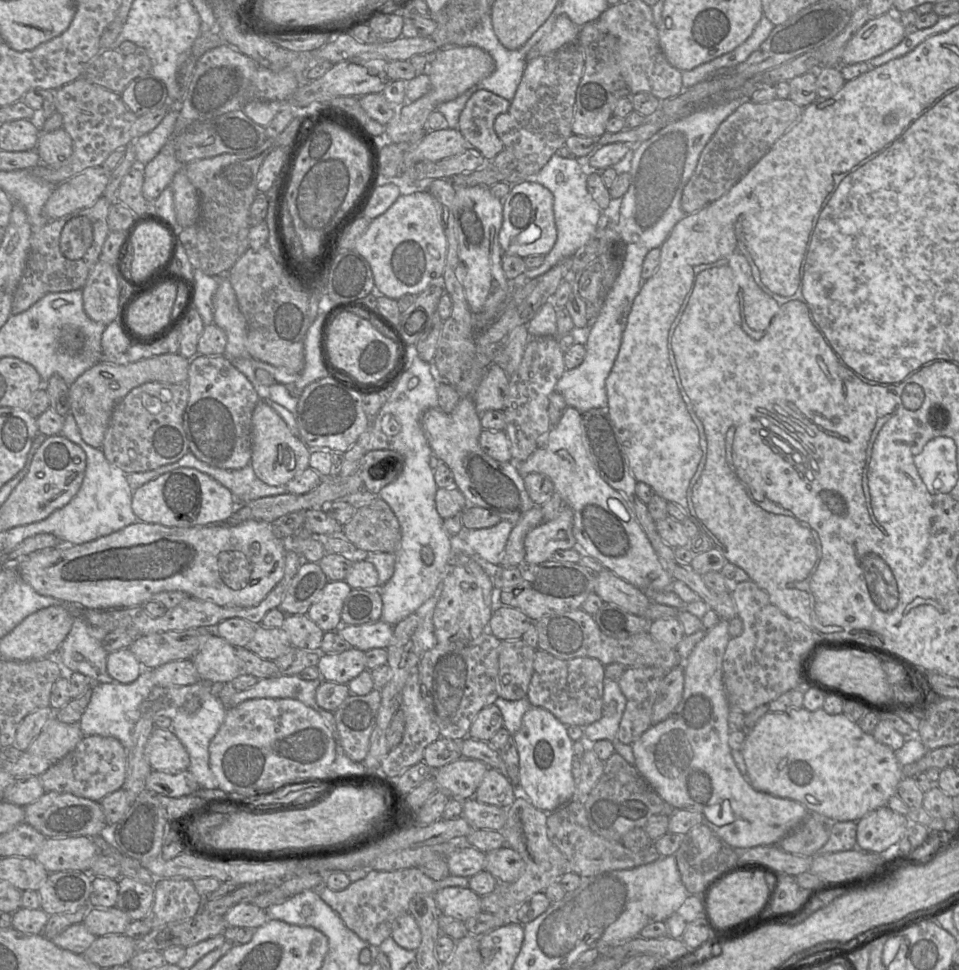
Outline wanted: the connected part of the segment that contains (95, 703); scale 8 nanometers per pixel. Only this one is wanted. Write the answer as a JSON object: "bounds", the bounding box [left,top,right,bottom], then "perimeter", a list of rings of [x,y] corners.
{"bounds":[80,668,155,756],"perimeter":[[[143,668],[139,677],[135,681],[128,684],[123,684],[120,682],[101,683],[93,681],[90,686],[91,688],[93,688],[93,693],[90,702],[88,703],[80,719],[80,727],[84,736],[100,735],[100,736],[115,737],[126,748],[126,756],[127,756],[127,748],[131,746],[132,732],[134,726],[142,715],[140,711],[140,705],[144,700],[154,695],[155,685],[153,684],[152,681],[152,673],[153,669]]]}

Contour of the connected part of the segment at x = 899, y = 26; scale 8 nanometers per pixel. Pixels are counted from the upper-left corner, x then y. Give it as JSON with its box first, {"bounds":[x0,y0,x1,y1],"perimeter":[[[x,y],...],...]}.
{"bounds":[841,11,906,64],"perimeter":[[[894,11],[870,18],[849,40],[841,64],[868,62],[897,46],[906,36],[906,28]]]}

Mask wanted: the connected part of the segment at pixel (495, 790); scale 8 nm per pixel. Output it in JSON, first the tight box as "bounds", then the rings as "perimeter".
{"bounds":[474,768,519,808],"perimeter":[[[489,768],[474,798],[485,804],[509,808],[518,796],[519,789],[511,783],[507,776],[496,769]]]}

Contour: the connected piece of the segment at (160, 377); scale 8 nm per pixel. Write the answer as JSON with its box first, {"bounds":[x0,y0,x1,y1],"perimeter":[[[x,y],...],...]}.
{"bounds":[68,353,189,449],"perimeter":[[[174,353],[128,364],[98,362],[89,368],[68,388],[69,413],[74,417],[83,441],[101,449],[114,408],[131,390],[149,382],[187,384],[189,363],[189,359]]]}

